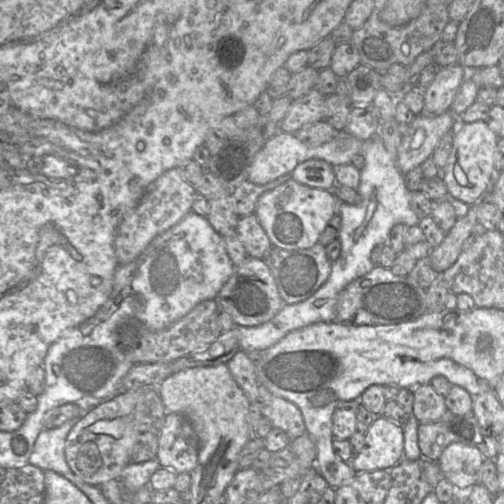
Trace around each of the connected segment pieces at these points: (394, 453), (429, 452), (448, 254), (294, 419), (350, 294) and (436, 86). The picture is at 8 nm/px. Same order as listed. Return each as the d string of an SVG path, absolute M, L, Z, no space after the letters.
M376 415L365 433L363 448L351 460L351 467L355 472L389 470L403 457L403 426L382 415Z
M448 412L439 421L428 424L419 424L418 444L422 458L438 462L443 450L451 443L460 442L469 446L476 447L485 459L495 459L497 455L497 440L483 430L473 414L462 416L453 415Z
M471 205L467 215L457 219L441 244L430 250L428 257L435 271L443 272L455 263L463 243L472 234L472 228L477 222L476 205Z
M258 385L255 403L273 427L283 430L290 441L306 432L300 409L292 402L271 393L264 385Z
M376 266L341 291L336 310L336 321L343 324L378 326L414 321L427 312L426 289L408 275L397 276L391 269Z
M460 64L437 69L434 80L426 88L424 109L419 115L441 115L450 111L451 105L468 71Z

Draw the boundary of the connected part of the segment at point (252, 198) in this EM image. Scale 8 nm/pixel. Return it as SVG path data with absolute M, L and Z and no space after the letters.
M288 173L267 184L257 185L245 180L233 188L231 194L235 201L237 215L243 217L253 214L256 209L257 201L262 194L273 190L290 179L292 179L291 173Z

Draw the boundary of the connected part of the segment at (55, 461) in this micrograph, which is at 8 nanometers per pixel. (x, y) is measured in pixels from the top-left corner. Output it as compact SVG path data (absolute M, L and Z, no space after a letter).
M79 419L69 420L57 428L42 430L35 441L29 464L39 467L43 471L52 470L77 486L75 474L65 459L65 442L69 432Z

